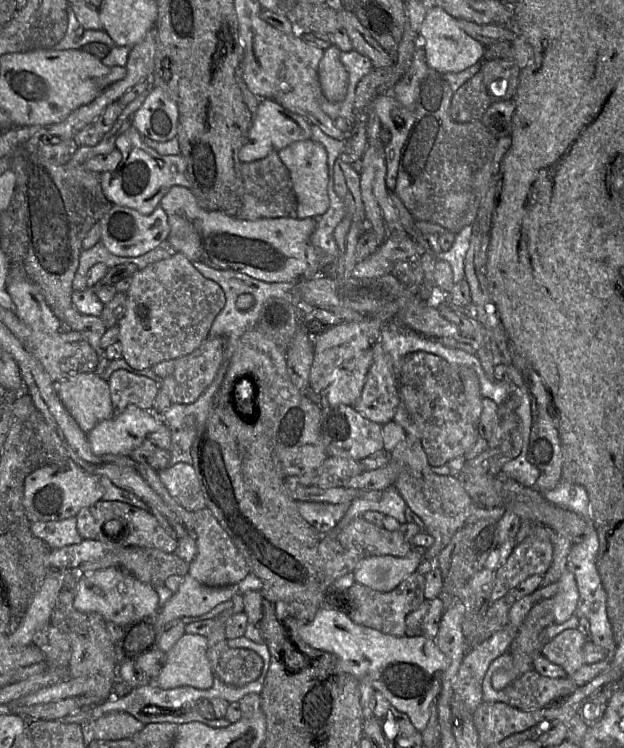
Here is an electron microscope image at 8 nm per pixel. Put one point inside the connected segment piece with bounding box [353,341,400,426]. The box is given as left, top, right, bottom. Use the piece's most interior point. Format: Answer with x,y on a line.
379,401

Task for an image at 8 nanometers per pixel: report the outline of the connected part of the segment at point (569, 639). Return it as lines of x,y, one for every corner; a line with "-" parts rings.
578,628
566,629
544,645
542,654
562,667
567,676
572,676
586,664
583,653
586,641
588,639

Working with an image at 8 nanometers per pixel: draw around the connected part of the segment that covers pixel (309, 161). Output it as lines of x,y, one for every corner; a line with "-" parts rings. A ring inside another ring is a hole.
313,139
294,142
278,152
280,160
290,173
297,199
299,219
319,217
329,207
327,152
324,146

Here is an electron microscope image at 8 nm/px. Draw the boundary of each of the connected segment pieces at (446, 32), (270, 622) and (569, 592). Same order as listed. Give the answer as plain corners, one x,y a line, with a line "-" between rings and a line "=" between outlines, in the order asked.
439,6
430,9
420,29
421,45
425,49
426,62
429,68
433,68
443,74
448,72
461,72
470,66
482,61
486,46
464,32
458,19
449,15
=
263,600
261,632
264,643
268,647
270,658
275,658
275,661
279,661
279,657
284,650
297,646
285,640
286,627
283,627
280,618
277,617
274,604
266,600
=
569,568
565,570
557,583
559,590
553,596
553,622
562,624
575,614
579,592
575,575

